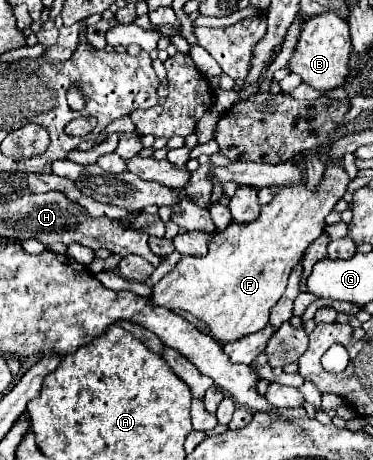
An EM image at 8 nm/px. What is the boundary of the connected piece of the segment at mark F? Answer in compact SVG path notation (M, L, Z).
M327 167L317 193L309 191L303 183L293 187L283 187L273 197L271 203L261 207L261 215L253 223L247 223L247 225L229 223L225 231L217 233L211 239L209 253L205 257L183 255L181 261L175 265L175 269L169 271L159 283L153 285L153 293L151 297L147 297L149 303L157 307L165 307L169 311L191 313L195 319L203 321L209 327L211 337L219 343L231 343L249 333L263 329L269 321L271 307L281 299L285 291L291 269L301 261L303 251L319 237L319 233L323 233L325 217L333 211L335 203L345 195L347 183L349 183L349 177L345 169Z

